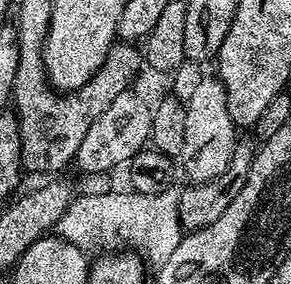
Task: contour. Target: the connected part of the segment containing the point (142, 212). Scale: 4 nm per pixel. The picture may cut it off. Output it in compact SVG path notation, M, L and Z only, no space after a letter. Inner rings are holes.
M172 188L135 201L139 202L127 202L126 196L118 192L99 196L79 194L72 197L69 208L65 208L61 220L57 220L54 233L85 252L91 252L94 246L104 246L107 252L119 252L122 246L132 246L140 250L135 252L148 263L152 262L152 267L161 267L173 256L173 248L177 248L184 236L179 223L179 190Z

